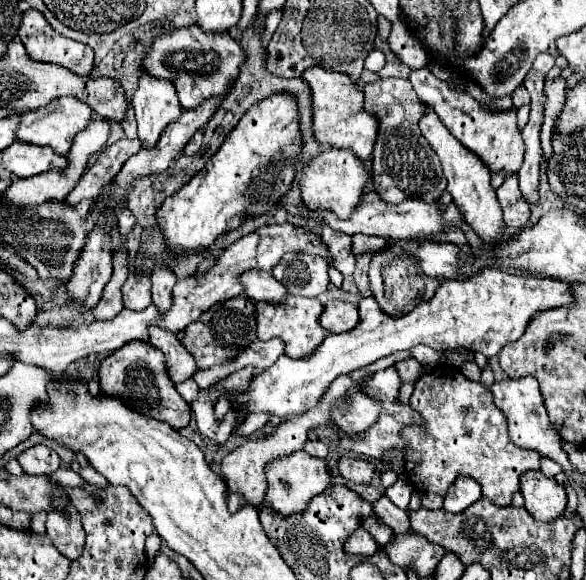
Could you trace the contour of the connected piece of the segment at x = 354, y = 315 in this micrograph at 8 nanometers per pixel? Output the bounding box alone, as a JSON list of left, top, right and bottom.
[319,300,359,334]

